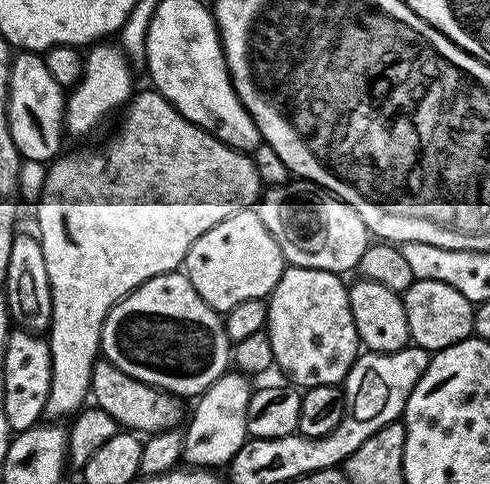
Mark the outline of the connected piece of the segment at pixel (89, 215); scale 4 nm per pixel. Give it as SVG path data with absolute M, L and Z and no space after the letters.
M138 92L128 102L121 130L114 135L109 149L102 153L77 153L74 157L58 156L48 166L45 192L35 205L53 304L53 318L47 330L51 387L44 412L53 423L60 422L60 417L72 418L86 404L93 368L101 353L103 323L118 301L152 277L180 270L191 243L199 235L240 209L250 208L263 189L250 154L224 145L215 135L188 121L163 94L148 92Z

